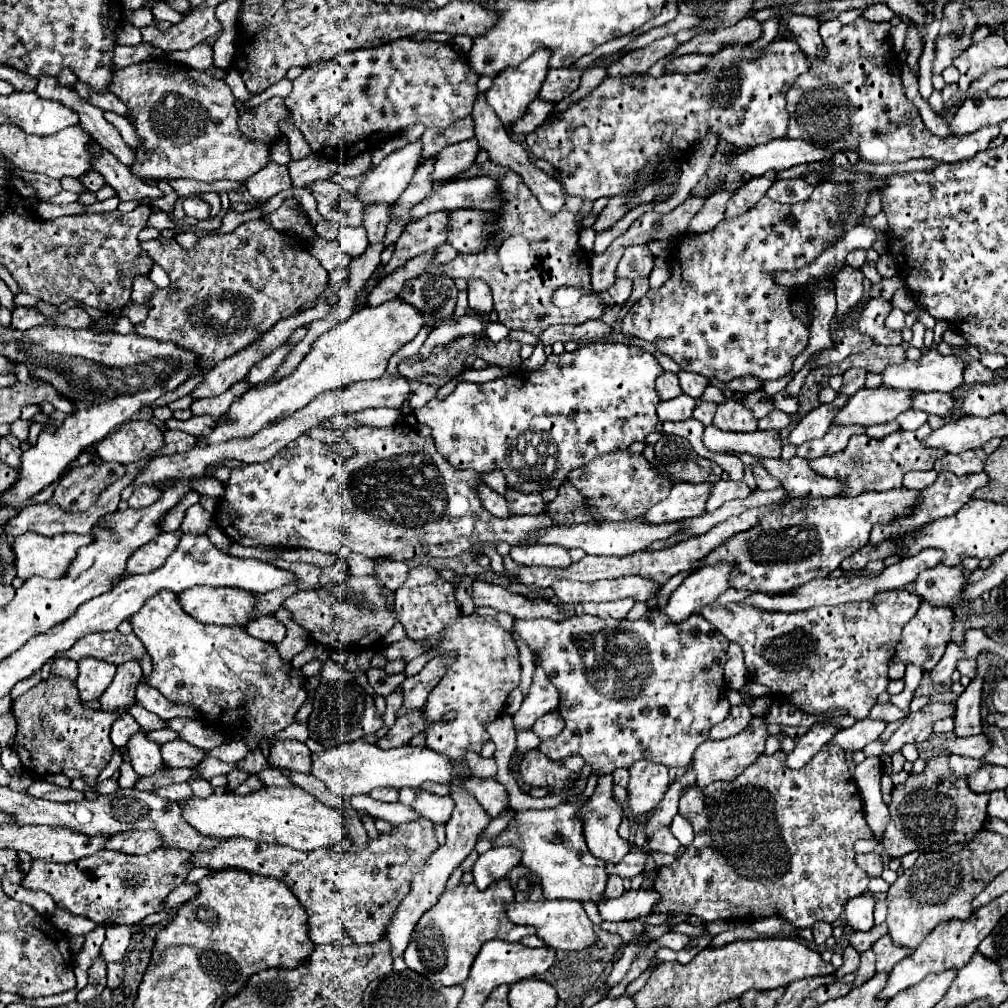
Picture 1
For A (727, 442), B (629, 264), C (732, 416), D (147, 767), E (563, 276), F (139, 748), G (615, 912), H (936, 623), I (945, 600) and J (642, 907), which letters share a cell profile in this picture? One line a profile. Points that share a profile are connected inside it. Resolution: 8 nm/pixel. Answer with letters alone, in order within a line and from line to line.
A
B
C
D F
E
G J
H
I

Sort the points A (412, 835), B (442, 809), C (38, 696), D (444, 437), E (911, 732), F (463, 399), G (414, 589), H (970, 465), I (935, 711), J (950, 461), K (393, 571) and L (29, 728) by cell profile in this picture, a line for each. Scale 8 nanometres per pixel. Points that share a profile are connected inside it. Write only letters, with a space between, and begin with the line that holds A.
A
B
C L
D F
E I
G
H J
K

